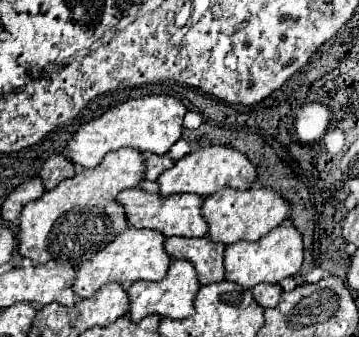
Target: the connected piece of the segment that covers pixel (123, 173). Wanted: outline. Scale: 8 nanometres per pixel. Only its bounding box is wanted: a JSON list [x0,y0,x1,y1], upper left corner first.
[17,149,143,267]

